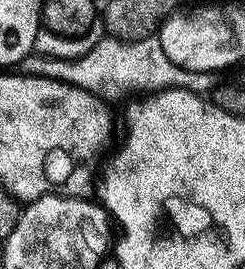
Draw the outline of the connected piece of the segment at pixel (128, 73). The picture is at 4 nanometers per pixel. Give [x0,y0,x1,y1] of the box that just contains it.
[18,36,217,101]

